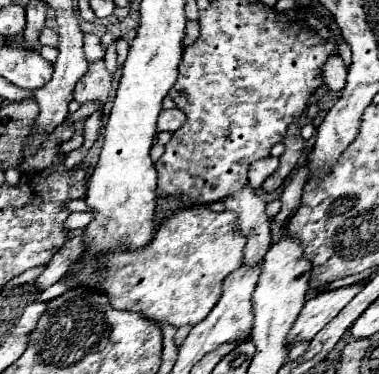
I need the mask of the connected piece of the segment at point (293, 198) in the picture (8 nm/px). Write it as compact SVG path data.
M306 159L306 163L298 169L298 173L292 177L292 181L286 185L286 189L282 191L282 195L280 195L280 199L282 199L282 209L280 209L280 213L274 217L276 223L286 223L288 217L292 217L292 215L298 211L306 177L308 177L308 159Z

